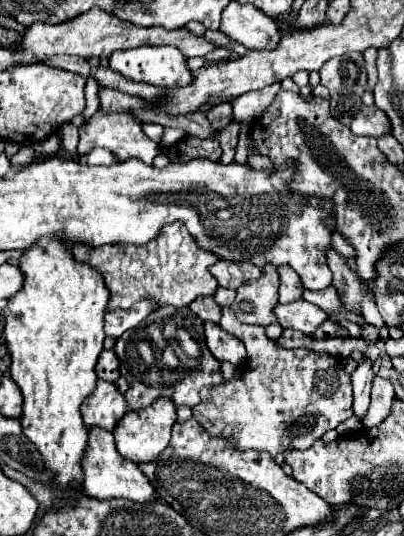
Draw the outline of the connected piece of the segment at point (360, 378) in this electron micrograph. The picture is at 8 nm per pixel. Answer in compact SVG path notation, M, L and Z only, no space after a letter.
M363 354L363 360L357 364L355 372L351 374L351 382L353 382L353 394L355 394L355 402L353 402L353 414L363 420L365 412L369 408L369 394L371 394L371 382L373 382L373 370L371 370L373 362Z

